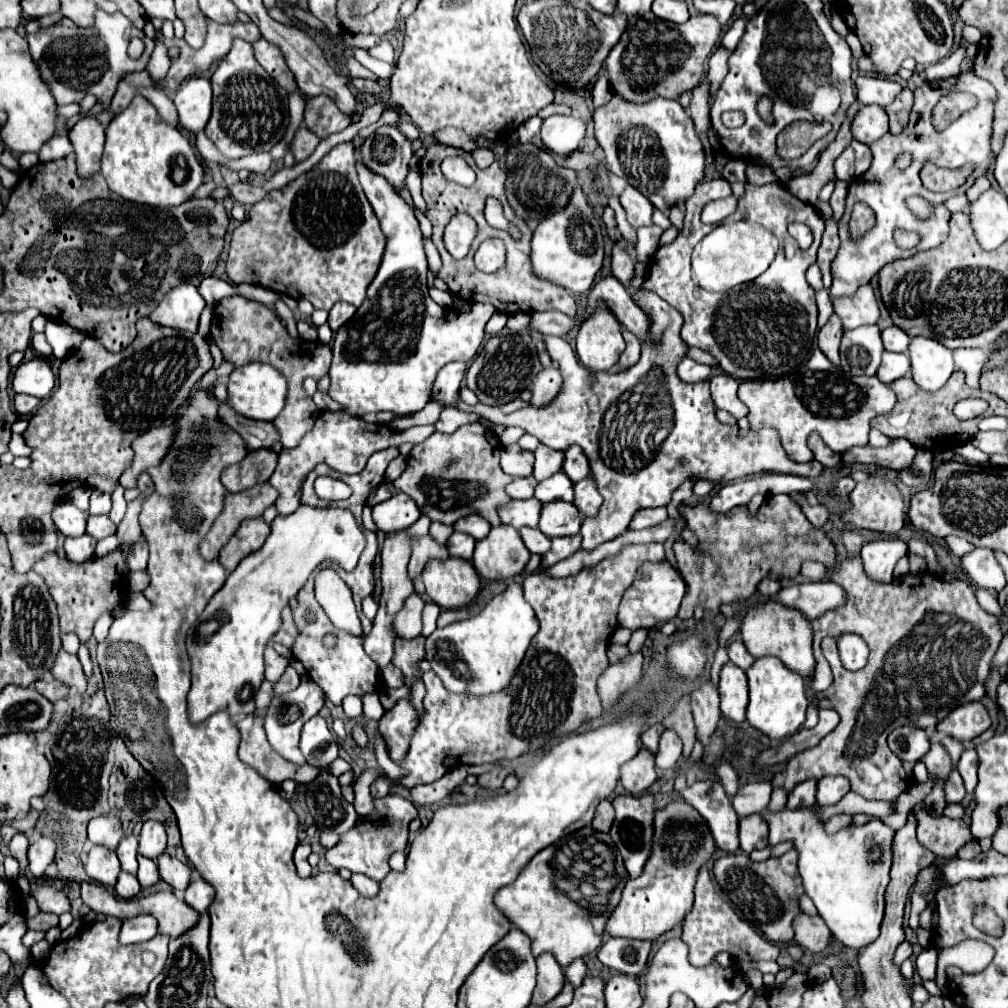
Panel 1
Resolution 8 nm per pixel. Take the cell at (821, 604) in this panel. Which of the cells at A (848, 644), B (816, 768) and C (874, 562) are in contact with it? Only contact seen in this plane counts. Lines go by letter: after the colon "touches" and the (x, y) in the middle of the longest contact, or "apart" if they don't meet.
A: apart
B: touches (836, 607)
C: apart

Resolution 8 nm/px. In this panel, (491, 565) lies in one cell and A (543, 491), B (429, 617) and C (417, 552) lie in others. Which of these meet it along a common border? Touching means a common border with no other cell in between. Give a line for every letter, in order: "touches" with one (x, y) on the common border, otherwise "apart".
A: apart
B: apart
C: apart

